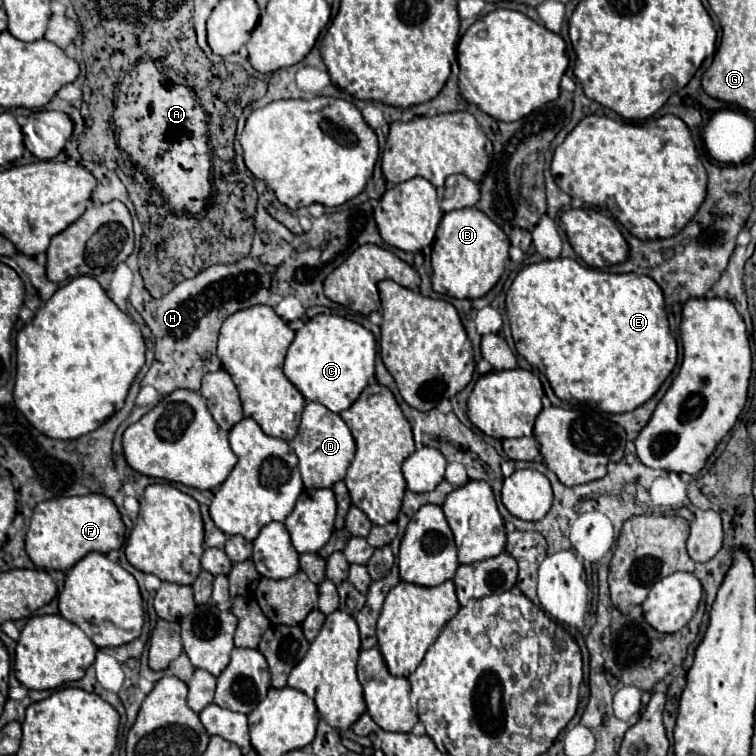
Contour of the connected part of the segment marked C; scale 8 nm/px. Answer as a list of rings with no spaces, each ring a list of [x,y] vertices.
[[[319,314],[295,332],[283,372],[305,400],[321,402],[331,412],[339,414],[359,398],[369,378],[375,374],[375,352],[375,336],[367,328],[343,316]]]

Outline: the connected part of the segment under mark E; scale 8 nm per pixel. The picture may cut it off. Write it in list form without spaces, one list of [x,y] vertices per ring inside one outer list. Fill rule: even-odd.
[[[571,258],[541,260],[525,266],[513,280],[506,293],[506,314],[515,350],[533,370],[545,366],[555,396],[573,406],[593,404],[611,414],[631,412],[661,388],[677,364],[677,341],[669,330],[663,292],[649,276],[601,272]]]

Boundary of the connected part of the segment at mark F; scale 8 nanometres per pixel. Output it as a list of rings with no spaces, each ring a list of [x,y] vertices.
[[[87,494],[39,502],[31,516],[25,548],[37,568],[53,568],[65,572],[87,552],[107,554],[109,550],[119,550],[123,540],[125,524],[113,500],[103,494]]]

